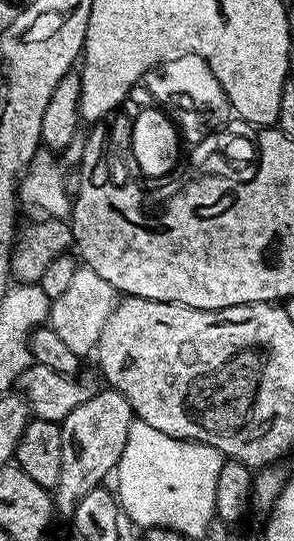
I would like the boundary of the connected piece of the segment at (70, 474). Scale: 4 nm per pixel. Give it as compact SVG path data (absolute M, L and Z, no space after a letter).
M107 386L93 391L90 399L82 402L78 410L70 410L66 418L59 421L62 434L62 471L58 474L58 482L54 489L54 508L64 518L71 517L72 511L90 494L90 490L101 487L104 480L116 471L116 463L122 458L122 450L126 447L126 434L130 434L130 426L134 413L130 402L116 388Z

